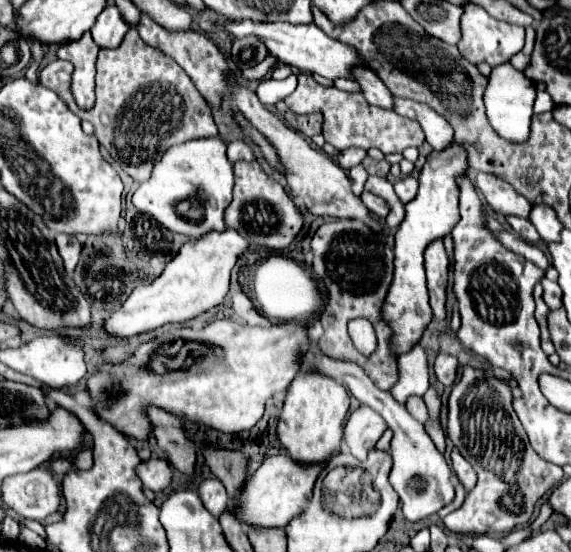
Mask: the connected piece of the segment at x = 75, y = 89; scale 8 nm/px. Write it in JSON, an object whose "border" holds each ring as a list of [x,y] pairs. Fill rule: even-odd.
{"border":[[[86,32],[80,40],[66,42],[58,48],[56,56],[62,60],[70,60],[74,64],[72,74],[72,94],[76,104],[82,110],[90,110],[94,106],[94,74],[96,74],[96,56],[98,44],[92,40],[90,32]]]}

